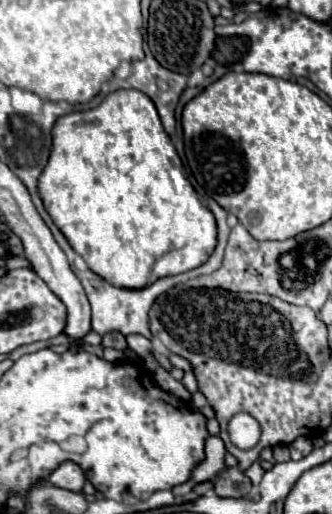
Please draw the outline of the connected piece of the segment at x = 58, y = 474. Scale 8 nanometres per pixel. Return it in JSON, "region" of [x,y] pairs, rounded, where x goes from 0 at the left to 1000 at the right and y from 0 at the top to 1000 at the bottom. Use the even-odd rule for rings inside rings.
{"region":[[[190,899],[142,930],[142,938],[154,946],[172,946],[172,949],[196,949],[196,953],[214,953],[214,957],[244,957],[250,953],[250,938],[256,938],[256,922],[226,899]]]}

